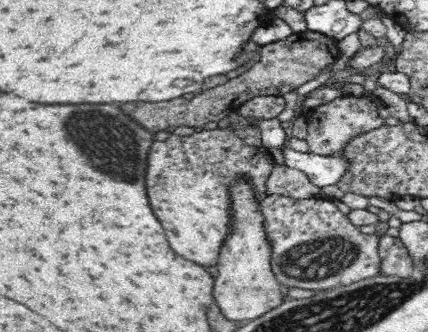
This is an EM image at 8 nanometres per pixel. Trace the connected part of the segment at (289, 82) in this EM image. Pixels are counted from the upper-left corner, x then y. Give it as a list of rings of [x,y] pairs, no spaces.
[[[307,30],[302,33],[293,33],[279,42],[272,42],[259,47],[255,51],[258,55],[258,62],[254,62],[242,74],[238,74],[238,76],[234,76],[234,78],[228,79],[226,82],[218,84],[209,90],[201,90],[188,96],[182,95],[161,103],[120,104],[120,108],[130,118],[134,118],[136,123],[140,123],[142,128],[154,133],[159,130],[165,130],[169,126],[174,128],[178,126],[210,127],[230,113],[235,113],[236,108],[240,104],[244,104],[246,100],[257,98],[258,96],[283,97],[285,93],[298,89],[305,82],[312,81],[330,63],[341,59],[336,40],[318,32],[308,32]]]

